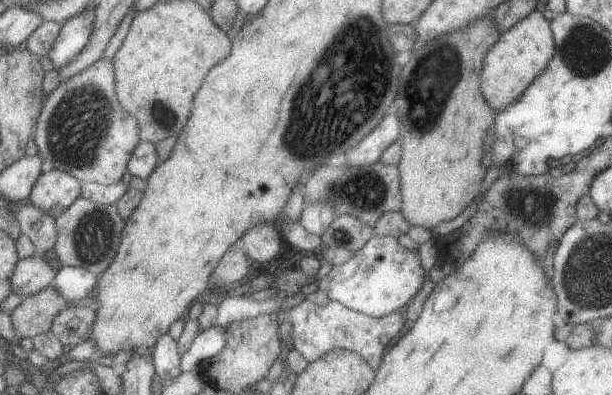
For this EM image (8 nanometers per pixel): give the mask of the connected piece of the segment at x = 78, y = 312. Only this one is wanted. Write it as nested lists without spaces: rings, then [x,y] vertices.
[[[72,304],[58,316],[53,331],[68,348],[77,347],[93,338],[98,317],[94,308]]]

